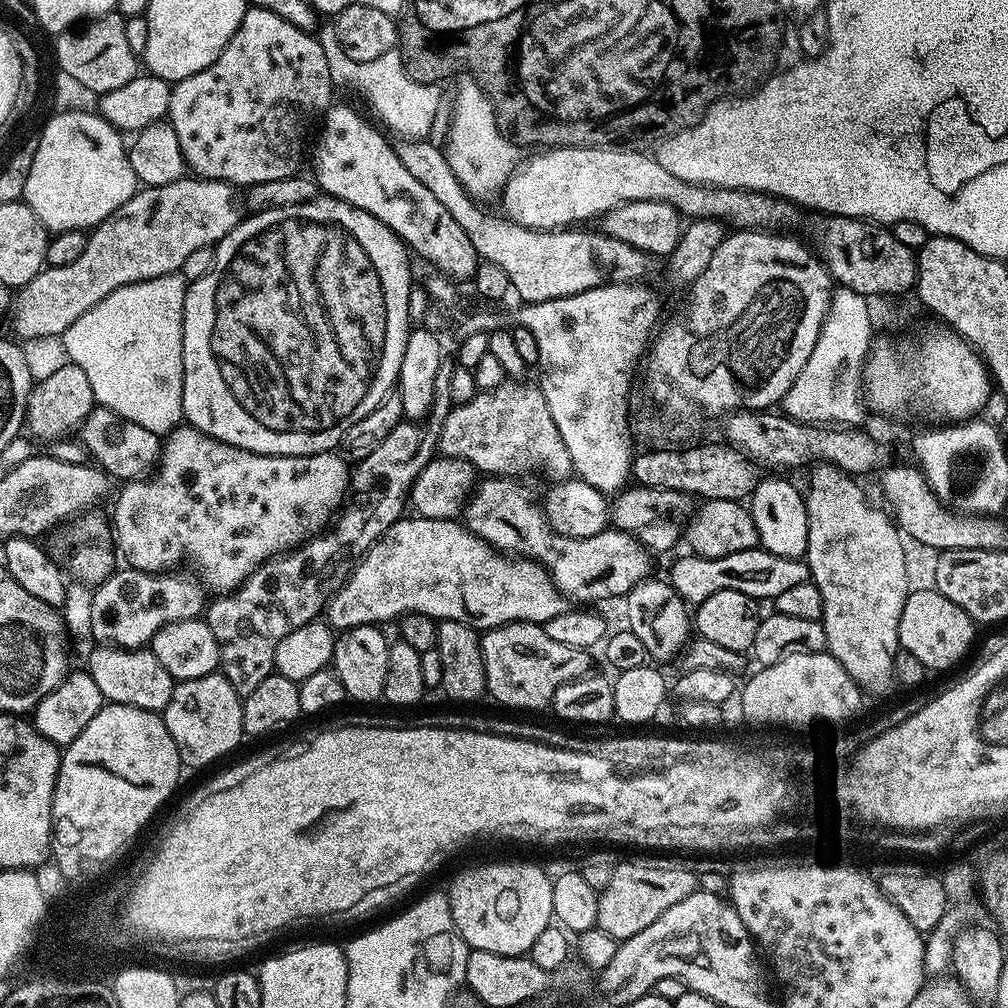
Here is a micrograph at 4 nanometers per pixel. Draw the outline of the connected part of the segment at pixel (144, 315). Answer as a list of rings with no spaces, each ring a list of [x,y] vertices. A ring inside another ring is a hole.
[[[183,275],[159,276],[137,284],[123,284],[115,288],[102,302],[82,314],[62,337],[67,359],[81,368],[90,382],[92,399],[101,409],[108,409],[121,421],[137,424],[154,435],[163,437],[182,420],[182,338],[184,337],[184,294],[186,280]]]

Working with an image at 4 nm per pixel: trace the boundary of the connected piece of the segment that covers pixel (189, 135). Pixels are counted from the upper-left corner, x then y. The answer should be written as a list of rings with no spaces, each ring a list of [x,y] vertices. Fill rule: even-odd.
[[[249,7],[238,30],[206,70],[171,85],[167,119],[178,138],[185,165],[197,177],[251,186],[297,175],[308,127],[319,121],[333,103],[332,68],[324,48],[311,32],[291,25],[268,9]]]

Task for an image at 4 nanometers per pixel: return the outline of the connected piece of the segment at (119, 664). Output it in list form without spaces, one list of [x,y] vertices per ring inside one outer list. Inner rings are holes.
[[[96,646],[88,656],[86,671],[98,684],[103,699],[114,704],[141,708],[146,712],[163,713],[170,702],[174,681],[162,662],[150,650],[123,650]]]

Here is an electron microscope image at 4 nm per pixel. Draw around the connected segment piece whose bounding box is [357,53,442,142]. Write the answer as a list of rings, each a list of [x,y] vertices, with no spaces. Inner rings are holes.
[[[386,54],[366,68],[357,85],[362,88],[369,102],[383,122],[407,141],[427,139],[442,104],[442,88],[437,84],[418,83],[407,74],[402,59],[396,54]]]

